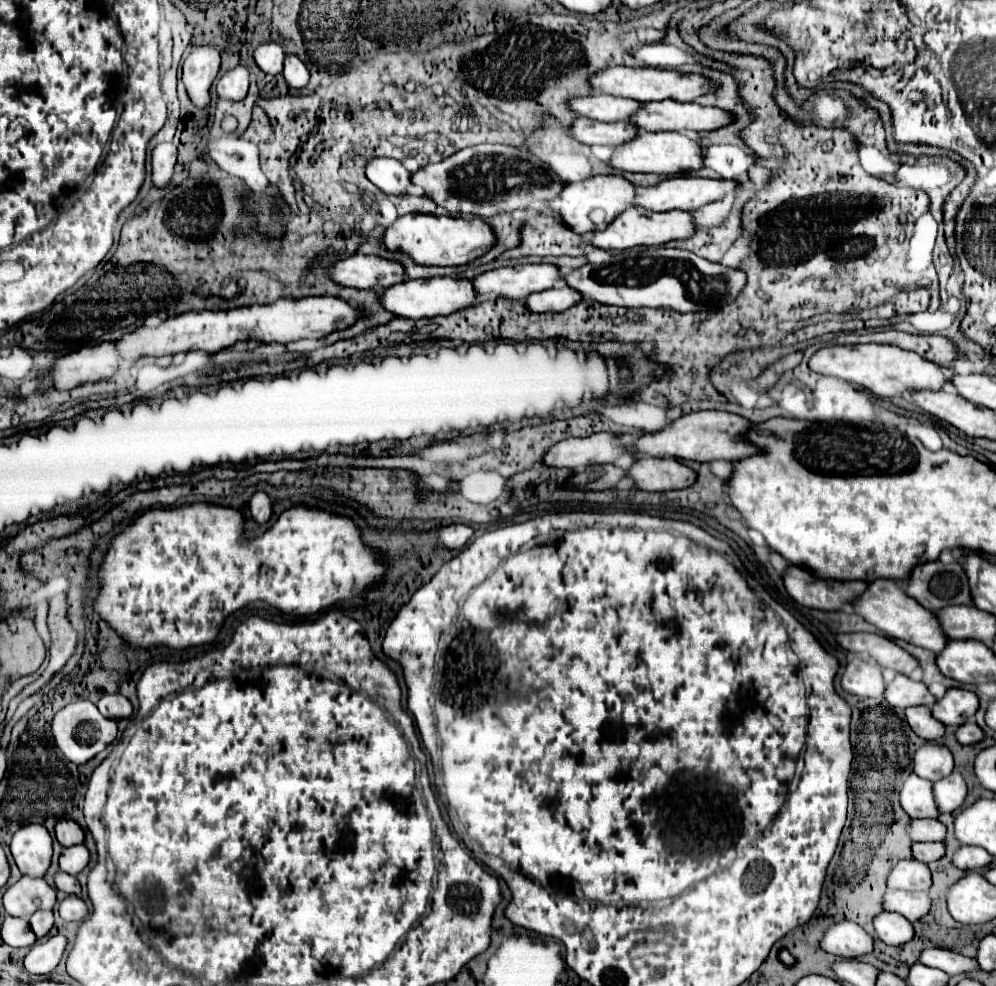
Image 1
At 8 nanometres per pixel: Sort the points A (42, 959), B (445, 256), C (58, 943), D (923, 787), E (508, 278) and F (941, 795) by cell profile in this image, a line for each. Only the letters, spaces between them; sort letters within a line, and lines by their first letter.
A C
B
D
E
F

